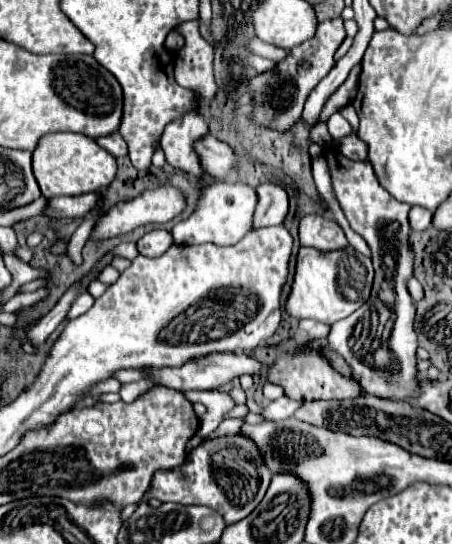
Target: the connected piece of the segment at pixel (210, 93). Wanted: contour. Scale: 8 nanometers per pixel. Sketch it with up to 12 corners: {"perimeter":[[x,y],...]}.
{"perimeter":[[198,21],[178,27],[186,45],[178,51],[174,79],[216,95],[214,49],[200,37]]}

